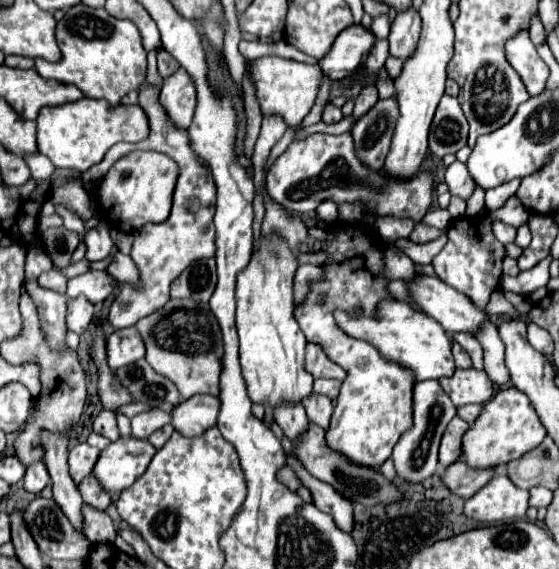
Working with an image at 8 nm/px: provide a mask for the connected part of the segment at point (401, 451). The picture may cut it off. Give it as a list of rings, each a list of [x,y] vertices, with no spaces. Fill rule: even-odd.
[[[417,381],[413,387],[413,427],[399,439],[399,443],[393,449],[393,463],[397,477],[403,479],[409,485],[423,483],[437,471],[437,449],[441,435],[447,427],[447,423],[455,417],[455,405],[445,395],[445,391],[439,387],[437,381]]]

